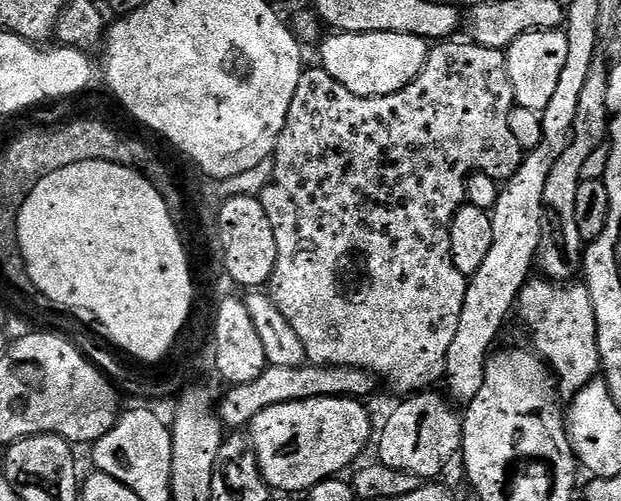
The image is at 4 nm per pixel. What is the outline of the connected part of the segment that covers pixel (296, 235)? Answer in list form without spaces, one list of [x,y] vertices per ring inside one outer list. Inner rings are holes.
[[[466,42],[467,44],[455,43],[436,43],[427,53],[427,61],[419,77],[409,86],[402,88],[397,94],[389,94],[388,96],[374,96],[373,98],[358,96],[349,90],[345,90],[345,86],[341,86],[341,82],[333,79],[322,66],[315,66],[315,68],[308,67],[304,71],[301,82],[297,82],[297,94],[293,94],[293,102],[289,106],[287,125],[283,128],[283,135],[280,136],[275,147],[273,174],[271,175],[270,182],[263,187],[261,193],[261,199],[265,206],[265,214],[269,214],[269,223],[273,225],[273,238],[277,238],[277,262],[271,275],[269,295],[277,306],[277,310],[281,310],[281,314],[285,316],[285,322],[289,322],[289,326],[293,326],[293,331],[297,334],[297,338],[301,338],[301,342],[305,342],[308,361],[312,364],[321,364],[332,368],[360,368],[371,373],[372,376],[380,381],[388,380],[397,391],[403,392],[399,394],[414,394],[430,389],[432,386],[438,385],[435,383],[438,380],[440,383],[447,375],[449,346],[453,346],[453,337],[457,334],[457,325],[461,323],[461,306],[465,306],[465,290],[467,289],[468,282],[468,277],[463,276],[461,270],[457,270],[457,266],[451,260],[451,219],[455,217],[457,210],[463,207],[467,199],[468,180],[471,179],[474,173],[484,172],[486,176],[493,178],[496,182],[505,182],[513,174],[517,174],[517,170],[525,158],[523,148],[517,146],[517,138],[513,138],[513,130],[509,130],[509,114],[511,109],[516,107],[516,103],[513,86],[509,82],[506,55],[498,48],[486,48],[474,42]]]

